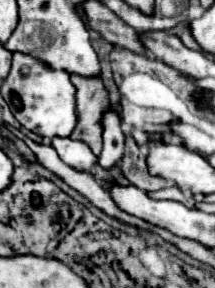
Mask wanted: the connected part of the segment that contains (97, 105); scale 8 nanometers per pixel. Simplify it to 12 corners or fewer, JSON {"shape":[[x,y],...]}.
{"shape":[[71,76],[77,128],[71,138],[103,148],[109,92],[101,76]]}

